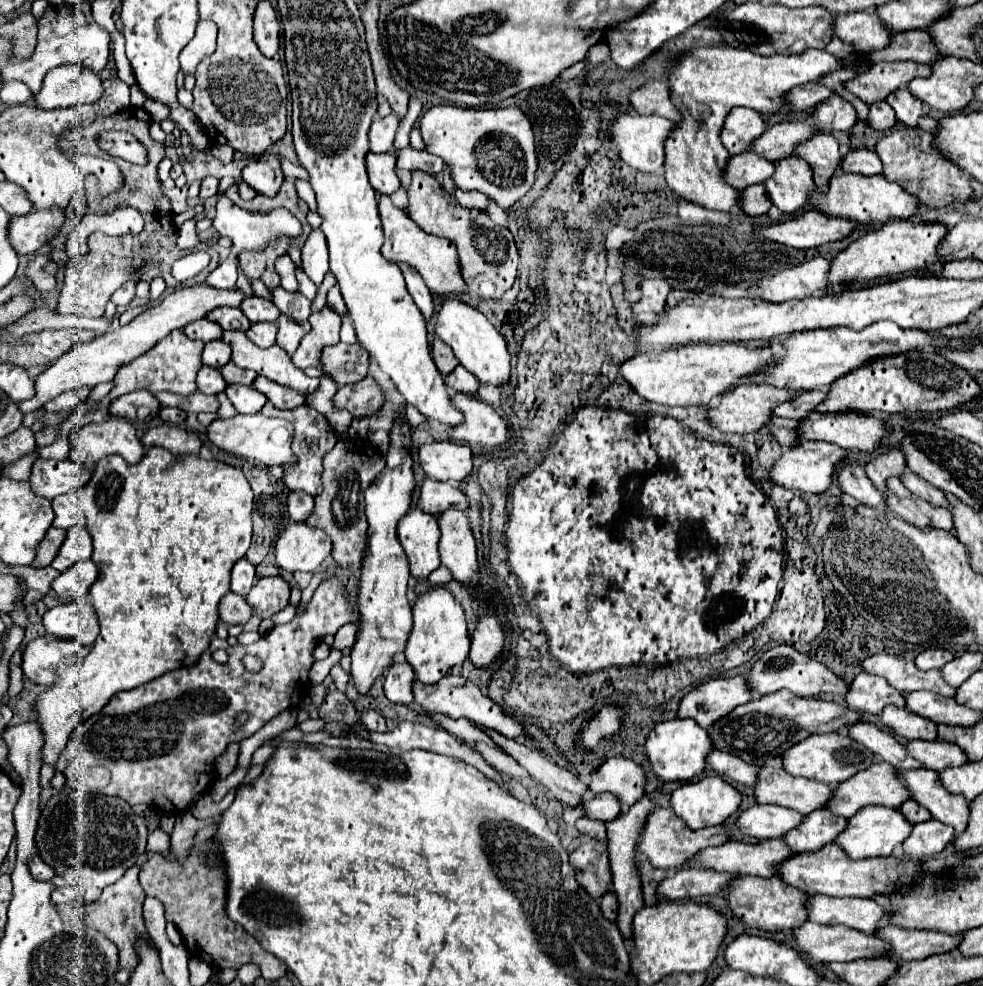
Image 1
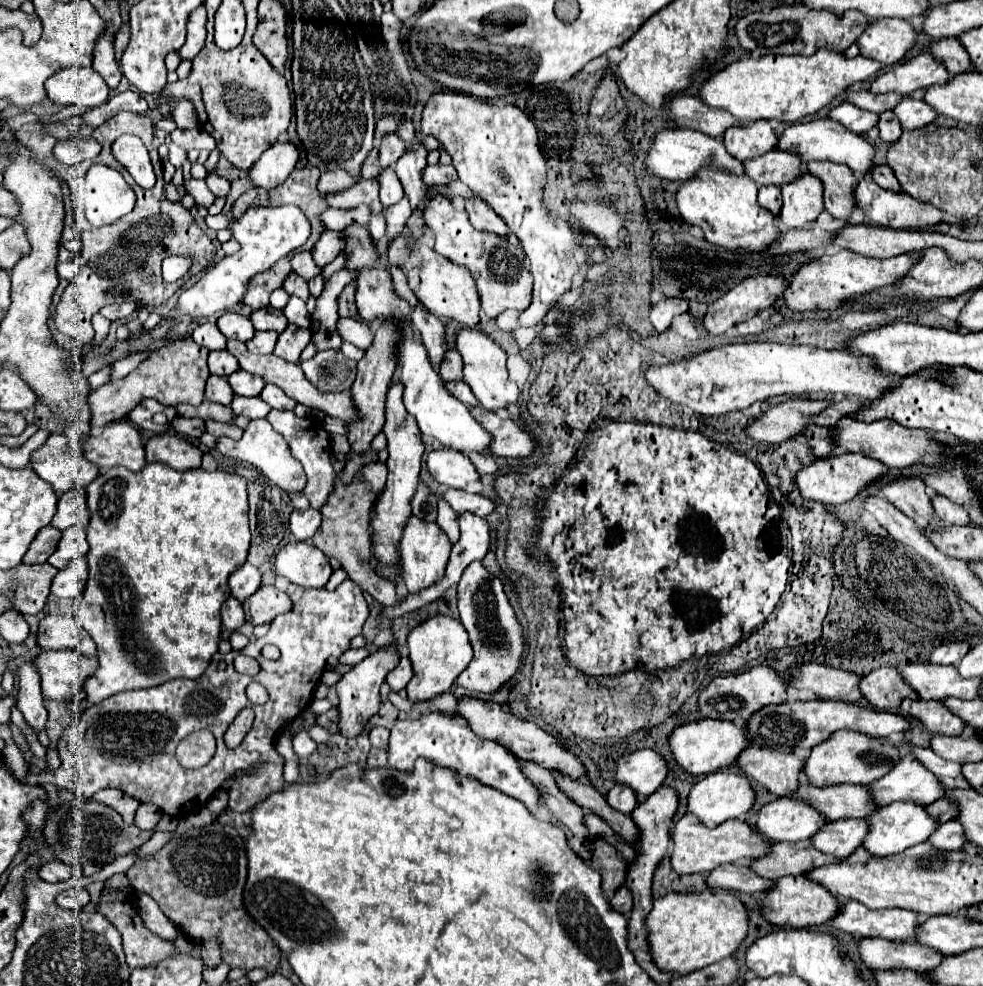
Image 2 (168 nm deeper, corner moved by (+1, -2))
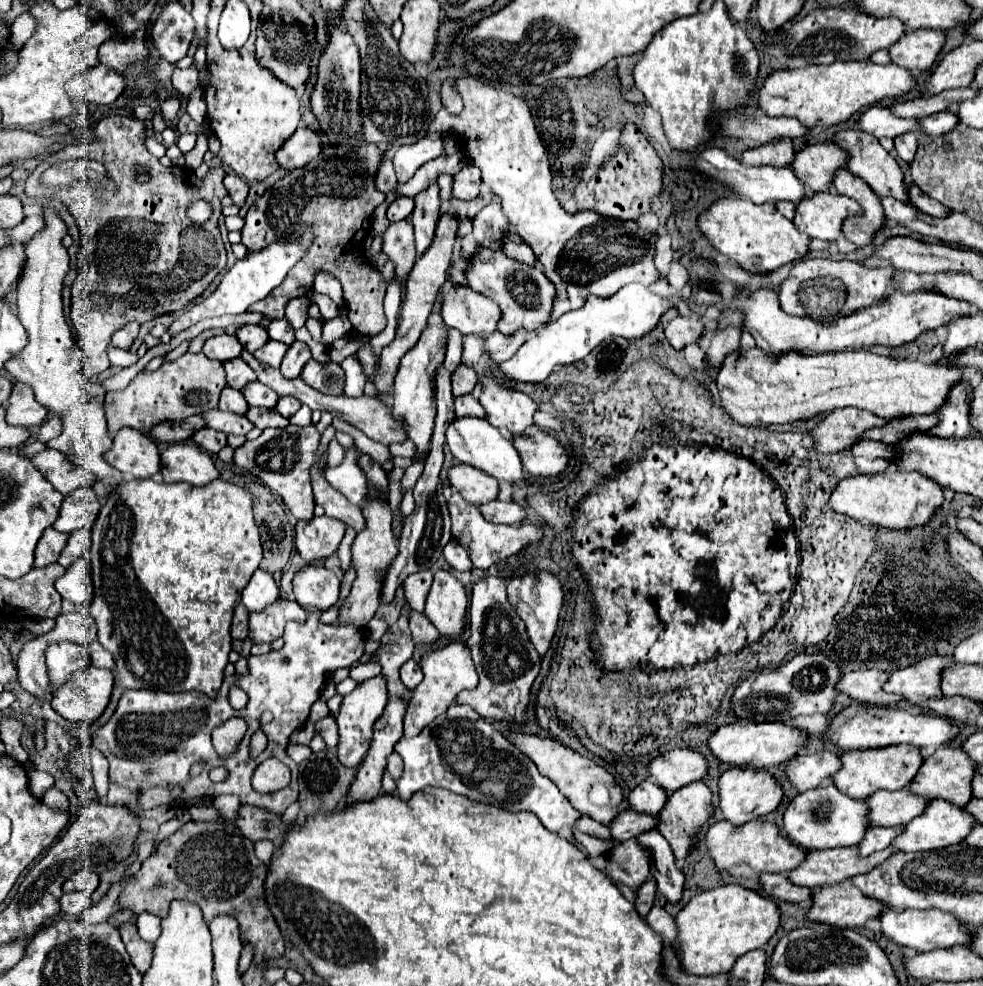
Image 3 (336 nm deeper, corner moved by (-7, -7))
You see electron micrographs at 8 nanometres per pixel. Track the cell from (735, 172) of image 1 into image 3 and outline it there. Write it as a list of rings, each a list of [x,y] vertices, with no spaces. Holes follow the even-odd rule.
[[[825,142],[805,146],[795,154],[795,160],[789,166],[799,176],[799,180],[803,180],[803,186],[813,192],[821,192],[829,188],[833,172],[837,168],[843,168],[845,160],[847,154],[839,146]]]

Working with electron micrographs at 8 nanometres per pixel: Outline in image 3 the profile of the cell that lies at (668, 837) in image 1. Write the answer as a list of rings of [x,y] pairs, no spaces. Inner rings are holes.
[[[725,820],[715,822],[705,834],[705,846],[717,870],[727,870],[739,862],[745,862],[755,872],[787,872],[799,866],[805,858],[805,850],[801,846],[795,846],[787,838],[783,838],[775,824],[761,820],[751,820],[743,826],[733,826]]]

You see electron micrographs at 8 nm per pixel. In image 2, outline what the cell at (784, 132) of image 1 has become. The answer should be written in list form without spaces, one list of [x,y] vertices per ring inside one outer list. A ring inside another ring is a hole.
[[[817,119],[817,121],[795,123],[795,125],[787,127],[787,131],[783,131],[783,135],[779,137],[777,149],[795,151],[795,153],[803,155],[803,159],[807,159],[807,161],[819,159],[819,161],[843,163],[857,175],[857,179],[867,177],[871,173],[871,169],[875,167],[875,163],[873,163],[875,149],[861,135],[845,129],[841,123],[837,123],[833,119]]]

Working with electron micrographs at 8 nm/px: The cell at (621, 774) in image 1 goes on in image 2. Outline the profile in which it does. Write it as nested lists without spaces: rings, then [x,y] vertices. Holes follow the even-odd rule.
[[[639,749],[635,753],[623,755],[617,765],[617,783],[627,783],[635,789],[639,799],[645,799],[657,791],[669,773],[669,763],[665,757],[653,749]]]

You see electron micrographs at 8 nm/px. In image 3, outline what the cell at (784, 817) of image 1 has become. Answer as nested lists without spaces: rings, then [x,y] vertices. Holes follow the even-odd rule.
[[[833,784],[827,788],[815,788],[805,794],[797,794],[783,814],[783,832],[787,838],[805,848],[841,848],[841,846],[855,846],[861,842],[867,830],[867,806],[861,800],[851,800],[849,796],[841,794]],[[821,844],[839,844],[839,846],[821,846]]]

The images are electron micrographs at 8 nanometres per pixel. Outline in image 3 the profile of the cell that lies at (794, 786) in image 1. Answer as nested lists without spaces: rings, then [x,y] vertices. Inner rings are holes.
[[[907,788],[895,792],[879,790],[865,798],[871,826],[903,826],[919,816],[927,802],[927,798],[915,796]]]

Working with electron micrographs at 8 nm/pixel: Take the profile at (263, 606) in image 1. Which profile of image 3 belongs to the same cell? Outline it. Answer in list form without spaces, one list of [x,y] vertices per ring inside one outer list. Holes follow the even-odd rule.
[[[279,598],[275,604],[271,604],[271,608],[249,614],[249,638],[257,644],[273,642],[281,638],[283,628],[289,620],[303,622],[305,618],[307,612],[295,600]]]

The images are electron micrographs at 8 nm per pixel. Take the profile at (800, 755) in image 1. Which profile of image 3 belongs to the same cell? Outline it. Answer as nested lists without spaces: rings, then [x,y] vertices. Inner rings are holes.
[[[911,744],[887,746],[887,748],[867,748],[867,750],[851,750],[839,756],[841,768],[831,776],[833,784],[839,786],[839,792],[847,794],[853,800],[863,800],[875,790],[901,790],[905,788],[917,774],[923,758],[919,756],[919,748]]]

